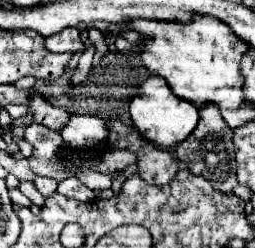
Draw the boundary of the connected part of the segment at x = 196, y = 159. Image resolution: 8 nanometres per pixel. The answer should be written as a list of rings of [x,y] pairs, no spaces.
[[[209,105],[209,107],[201,107],[199,109],[199,123],[195,127],[195,131],[177,145],[175,153],[177,159],[181,163],[187,165],[189,171],[193,171],[193,175],[201,175],[205,179],[209,179],[209,183],[213,185],[213,189],[219,191],[231,191],[237,185],[237,177],[235,177],[235,151],[233,151],[233,131],[225,125],[221,111],[217,105]]]

